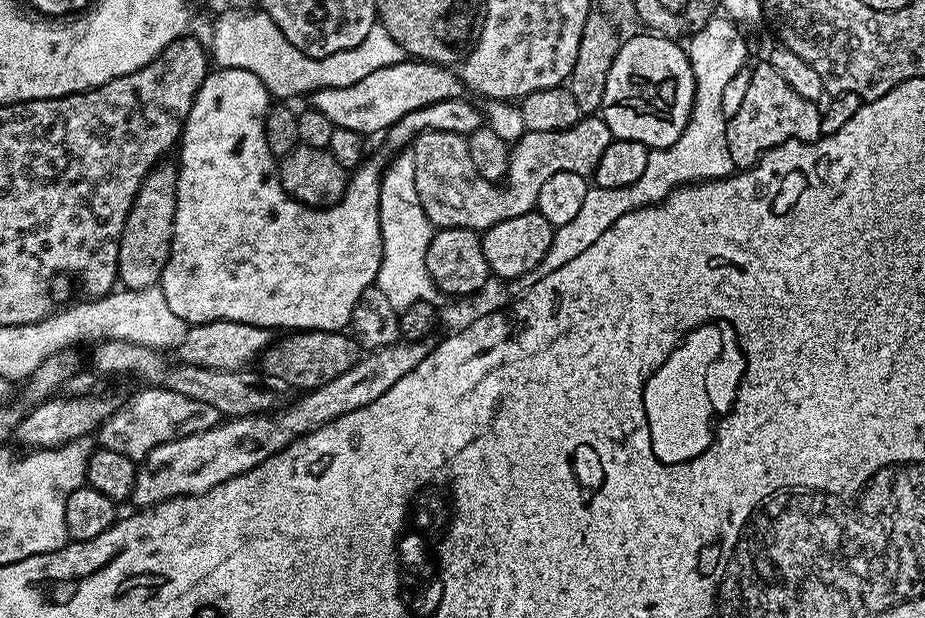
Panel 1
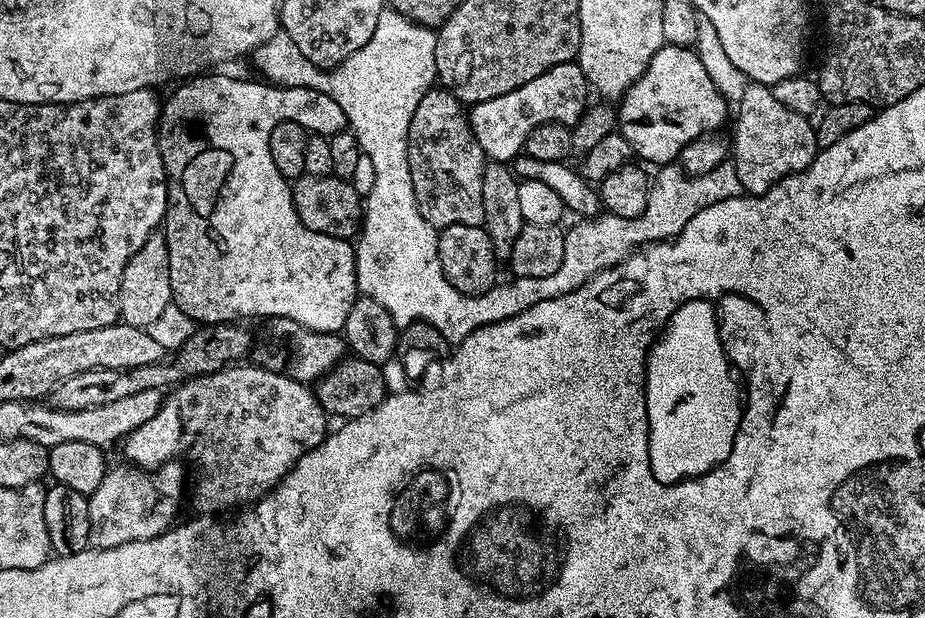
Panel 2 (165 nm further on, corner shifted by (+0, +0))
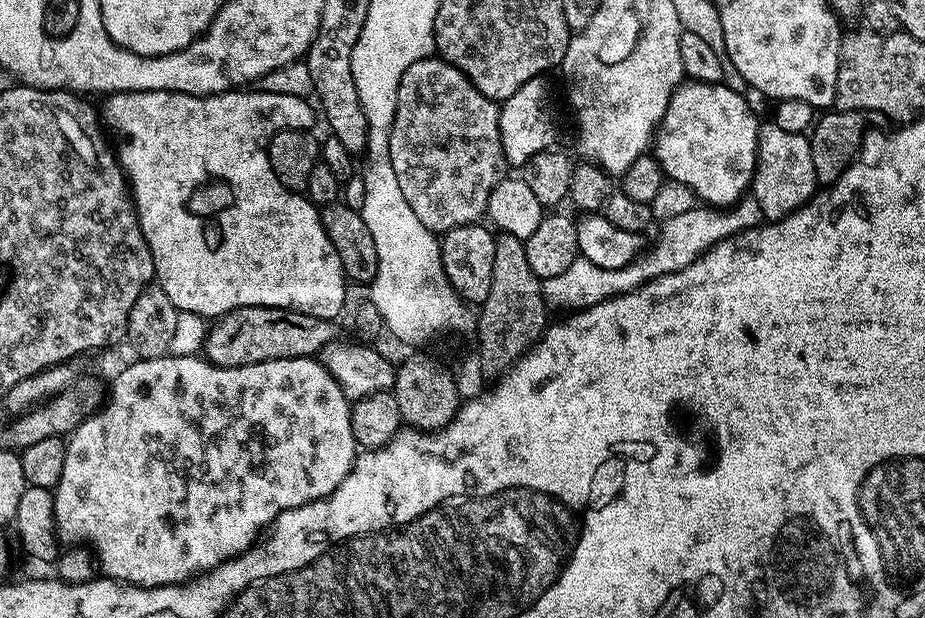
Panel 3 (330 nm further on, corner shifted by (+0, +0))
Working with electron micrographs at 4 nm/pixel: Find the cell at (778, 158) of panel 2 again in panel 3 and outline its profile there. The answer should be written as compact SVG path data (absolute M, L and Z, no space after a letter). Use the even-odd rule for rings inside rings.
M764 122L760 125L758 138L758 158L750 189L751 199L758 202L760 215L765 221L785 220L791 212L797 212L807 200L812 199L818 191L818 181L814 170L814 158L810 158L810 139L805 133L789 134L774 122Z

